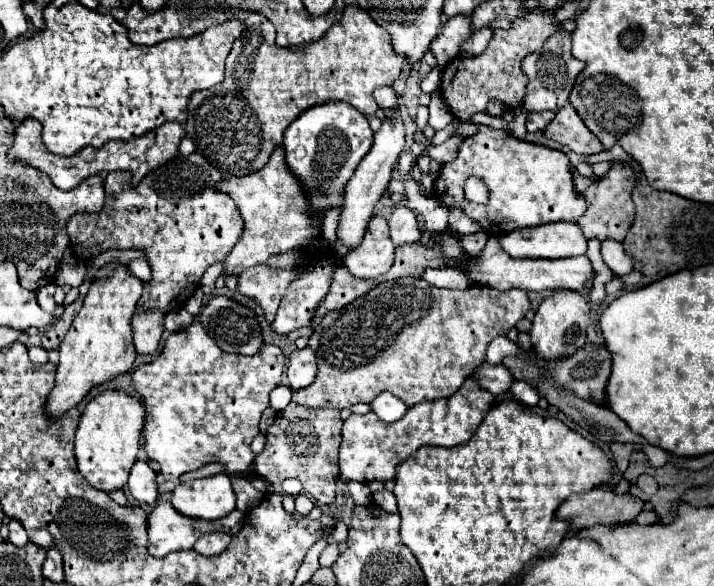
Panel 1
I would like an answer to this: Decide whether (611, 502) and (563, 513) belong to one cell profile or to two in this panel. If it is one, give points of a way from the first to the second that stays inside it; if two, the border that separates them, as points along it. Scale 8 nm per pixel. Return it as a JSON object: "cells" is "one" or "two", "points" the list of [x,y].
{"cells":"one","points":[[587,512]]}

